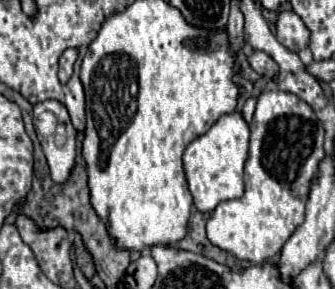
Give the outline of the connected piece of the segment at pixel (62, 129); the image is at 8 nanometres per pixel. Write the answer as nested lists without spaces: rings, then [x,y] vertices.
[[[43,101],[35,105],[35,115],[41,111],[51,111],[57,117],[57,131],[49,137],[41,137],[41,147],[47,157],[47,165],[51,171],[51,179],[55,183],[63,183],[73,165],[75,165],[75,137],[77,131],[71,127],[71,119],[67,109],[59,101]]]

